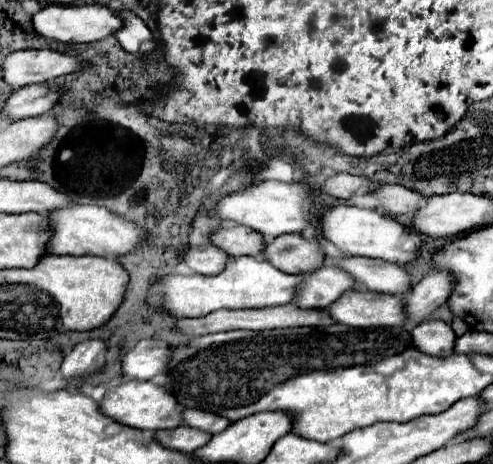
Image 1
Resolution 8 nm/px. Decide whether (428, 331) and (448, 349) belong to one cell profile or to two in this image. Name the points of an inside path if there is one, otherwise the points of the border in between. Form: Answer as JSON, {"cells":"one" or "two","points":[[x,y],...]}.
{"cells":"one","points":[[435,342]]}

